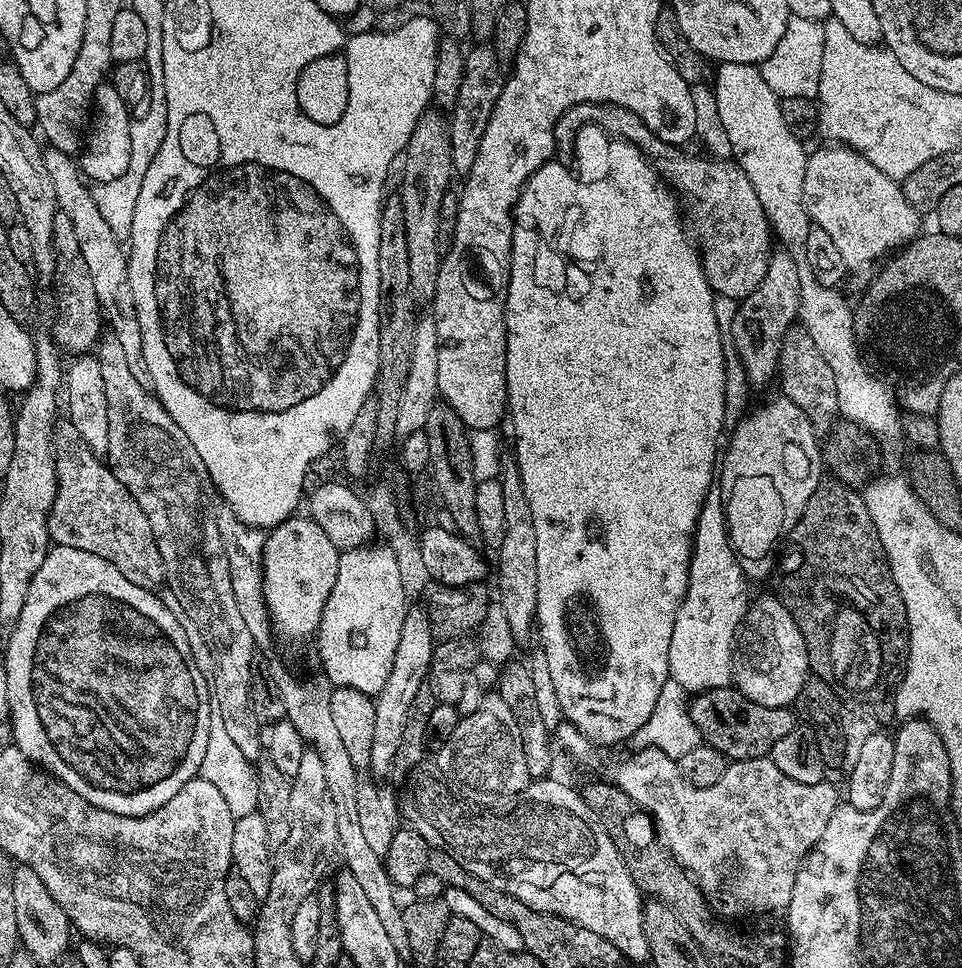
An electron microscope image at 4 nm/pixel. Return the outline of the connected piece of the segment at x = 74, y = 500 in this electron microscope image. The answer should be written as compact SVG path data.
M79 438L59 441L56 452L56 497L52 503L52 509L48 515L48 538L53 545L73 547L76 550L83 550L88 554L95 554L117 567L119 571L134 586L141 586L142 589L155 591L165 583L164 567L162 566L161 555L158 554L157 542L154 538L154 530L150 530L150 522L146 514L142 514L142 506L134 502L134 498L112 469L101 457L95 456Z

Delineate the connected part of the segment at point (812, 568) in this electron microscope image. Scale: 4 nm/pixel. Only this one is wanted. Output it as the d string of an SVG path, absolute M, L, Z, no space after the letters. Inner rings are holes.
M839 478L821 479L814 494L810 494L810 502L806 502L806 510L802 510L798 522L792 527L792 533L786 538L786 545L778 560L778 571L774 576L775 580L778 580L778 590L775 589L774 595L777 600L782 602L782 606L786 606L786 610L790 610L790 618L794 618L794 622L798 622L798 630L802 630L802 638L806 642L808 651L809 669L851 699L862 700L865 704L876 706L879 705L879 700L884 700L887 696L889 699L893 695L894 689L904 675L905 668L908 667L908 619L906 618L906 606L902 602L902 594L894 582L888 559L884 553L882 538L878 538L874 518L870 518L870 510L866 506L863 495L859 491L855 492L856 490L853 485L845 484Z

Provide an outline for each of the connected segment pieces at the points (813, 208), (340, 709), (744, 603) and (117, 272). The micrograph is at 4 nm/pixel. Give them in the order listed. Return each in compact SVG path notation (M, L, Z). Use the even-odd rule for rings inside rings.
M843 144L828 147L832 148L820 148L808 157L806 178L802 178L804 205L809 221L826 230L838 245L845 269L864 270L871 260L887 257L915 240L921 231L921 213L906 202L903 187L862 158L862 154Z
M333 687L330 694L330 714L334 726L341 736L342 746L349 752L350 762L354 763L361 833L374 854L384 857L389 852L390 841L396 829L398 804L394 796L391 797L378 788L379 783L371 774L370 751L374 742L376 703L373 697L362 694L360 690L354 690L353 687Z
M710 491L700 506L696 534L692 537L692 557L688 563L688 589L684 599L680 601L680 609L676 611L674 618L674 630L670 634L668 675L684 689L727 688L732 684L732 645L736 643L736 634L744 623L744 615L747 614L750 603L747 583L749 581L736 560L736 551L728 540L724 501L721 500L719 491Z
M51 146L43 149L46 174L50 174L50 182L54 186L54 198L59 211L74 222L74 234L78 238L78 246L82 250L82 258L90 269L90 279L94 281L94 294L98 294L98 302L107 327L118 338L134 378L143 384L149 383L146 370L146 358L142 354L142 326L138 326L138 310L134 310L134 294L130 294L130 276L128 274L128 252L122 245L121 237L116 236L92 197L93 189L86 183L79 163L69 153Z

